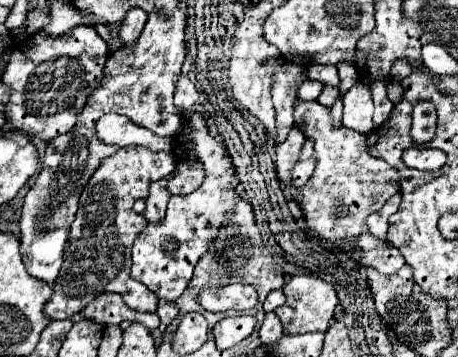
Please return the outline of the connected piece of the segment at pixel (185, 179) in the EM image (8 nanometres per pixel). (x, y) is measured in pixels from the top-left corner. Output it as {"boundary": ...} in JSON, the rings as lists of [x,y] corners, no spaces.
{"boundary":[[[180,166],[178,174],[168,182],[168,190],[170,194],[190,194],[194,192],[204,180],[204,168],[196,166],[196,168],[188,168],[188,166]]]}

